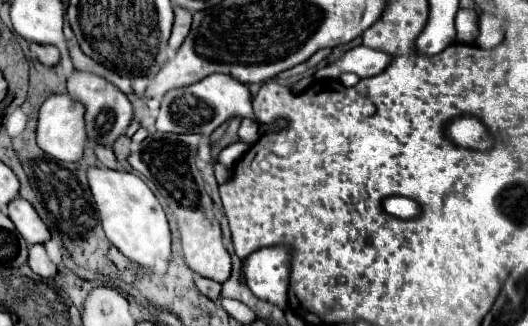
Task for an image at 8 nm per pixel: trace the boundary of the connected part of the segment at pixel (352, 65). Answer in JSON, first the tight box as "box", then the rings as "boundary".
{"box":[316,45,392,79],"boundary":[[[358,45],[358,47],[352,47],[350,51],[346,51],[338,61],[318,69],[316,77],[318,79],[324,79],[324,77],[338,79],[344,73],[356,73],[362,79],[364,77],[374,77],[388,67],[390,59],[392,57],[382,53],[382,51],[374,51],[370,47]]]}

